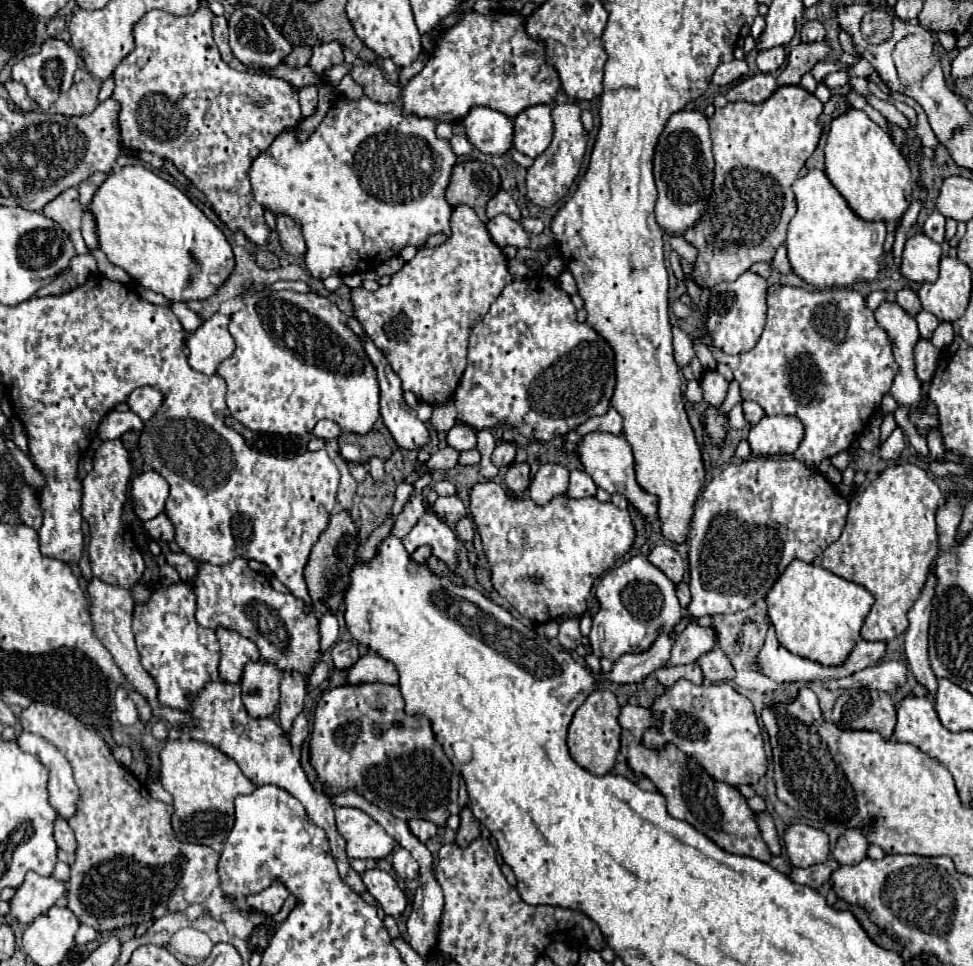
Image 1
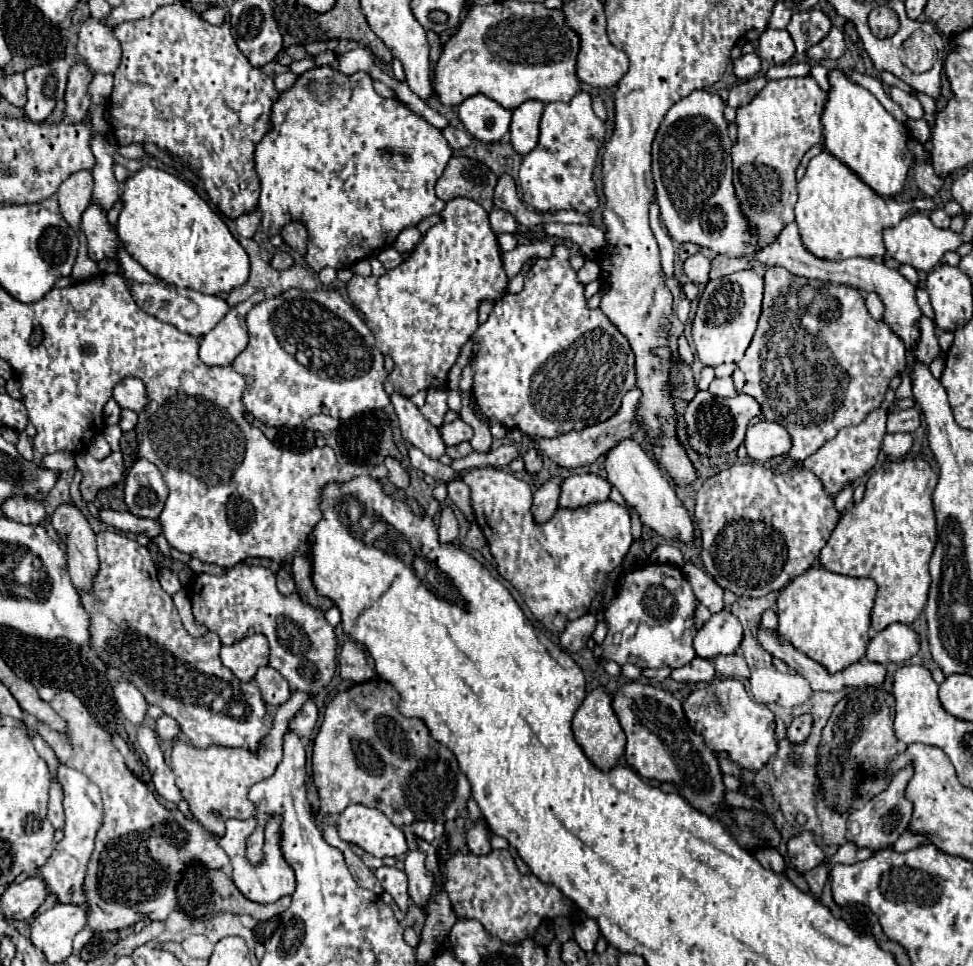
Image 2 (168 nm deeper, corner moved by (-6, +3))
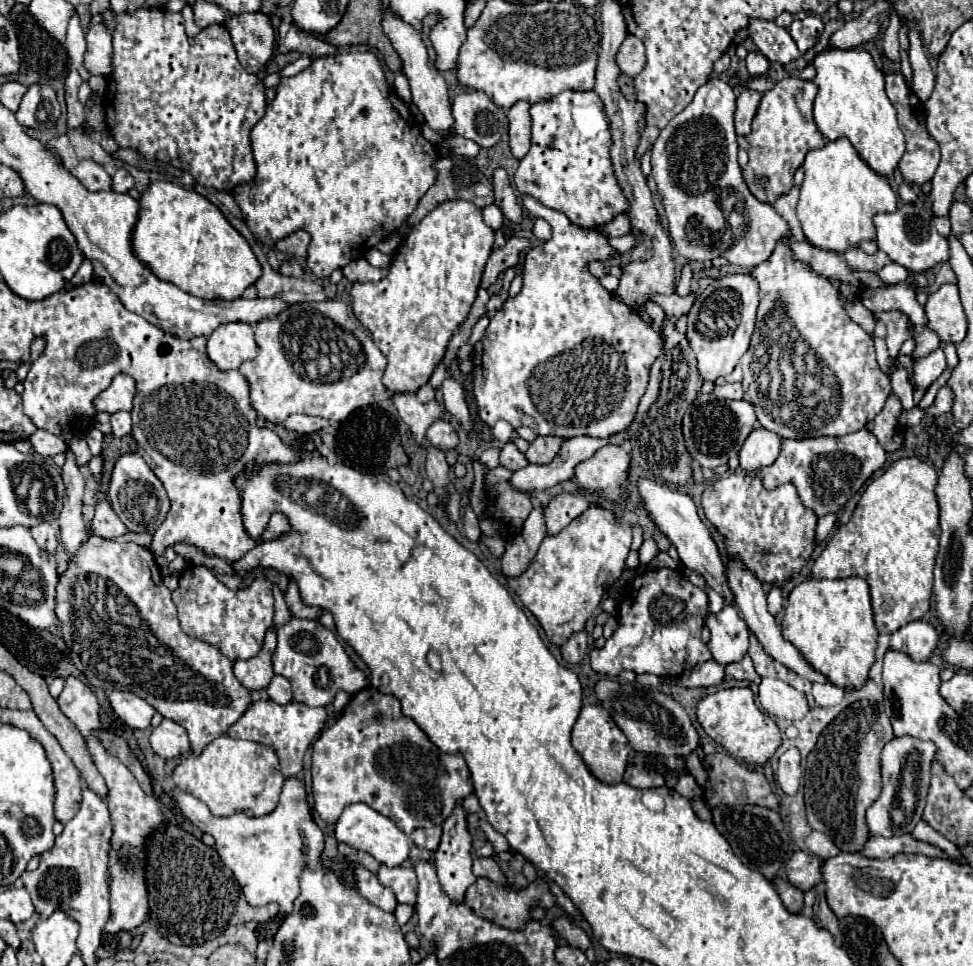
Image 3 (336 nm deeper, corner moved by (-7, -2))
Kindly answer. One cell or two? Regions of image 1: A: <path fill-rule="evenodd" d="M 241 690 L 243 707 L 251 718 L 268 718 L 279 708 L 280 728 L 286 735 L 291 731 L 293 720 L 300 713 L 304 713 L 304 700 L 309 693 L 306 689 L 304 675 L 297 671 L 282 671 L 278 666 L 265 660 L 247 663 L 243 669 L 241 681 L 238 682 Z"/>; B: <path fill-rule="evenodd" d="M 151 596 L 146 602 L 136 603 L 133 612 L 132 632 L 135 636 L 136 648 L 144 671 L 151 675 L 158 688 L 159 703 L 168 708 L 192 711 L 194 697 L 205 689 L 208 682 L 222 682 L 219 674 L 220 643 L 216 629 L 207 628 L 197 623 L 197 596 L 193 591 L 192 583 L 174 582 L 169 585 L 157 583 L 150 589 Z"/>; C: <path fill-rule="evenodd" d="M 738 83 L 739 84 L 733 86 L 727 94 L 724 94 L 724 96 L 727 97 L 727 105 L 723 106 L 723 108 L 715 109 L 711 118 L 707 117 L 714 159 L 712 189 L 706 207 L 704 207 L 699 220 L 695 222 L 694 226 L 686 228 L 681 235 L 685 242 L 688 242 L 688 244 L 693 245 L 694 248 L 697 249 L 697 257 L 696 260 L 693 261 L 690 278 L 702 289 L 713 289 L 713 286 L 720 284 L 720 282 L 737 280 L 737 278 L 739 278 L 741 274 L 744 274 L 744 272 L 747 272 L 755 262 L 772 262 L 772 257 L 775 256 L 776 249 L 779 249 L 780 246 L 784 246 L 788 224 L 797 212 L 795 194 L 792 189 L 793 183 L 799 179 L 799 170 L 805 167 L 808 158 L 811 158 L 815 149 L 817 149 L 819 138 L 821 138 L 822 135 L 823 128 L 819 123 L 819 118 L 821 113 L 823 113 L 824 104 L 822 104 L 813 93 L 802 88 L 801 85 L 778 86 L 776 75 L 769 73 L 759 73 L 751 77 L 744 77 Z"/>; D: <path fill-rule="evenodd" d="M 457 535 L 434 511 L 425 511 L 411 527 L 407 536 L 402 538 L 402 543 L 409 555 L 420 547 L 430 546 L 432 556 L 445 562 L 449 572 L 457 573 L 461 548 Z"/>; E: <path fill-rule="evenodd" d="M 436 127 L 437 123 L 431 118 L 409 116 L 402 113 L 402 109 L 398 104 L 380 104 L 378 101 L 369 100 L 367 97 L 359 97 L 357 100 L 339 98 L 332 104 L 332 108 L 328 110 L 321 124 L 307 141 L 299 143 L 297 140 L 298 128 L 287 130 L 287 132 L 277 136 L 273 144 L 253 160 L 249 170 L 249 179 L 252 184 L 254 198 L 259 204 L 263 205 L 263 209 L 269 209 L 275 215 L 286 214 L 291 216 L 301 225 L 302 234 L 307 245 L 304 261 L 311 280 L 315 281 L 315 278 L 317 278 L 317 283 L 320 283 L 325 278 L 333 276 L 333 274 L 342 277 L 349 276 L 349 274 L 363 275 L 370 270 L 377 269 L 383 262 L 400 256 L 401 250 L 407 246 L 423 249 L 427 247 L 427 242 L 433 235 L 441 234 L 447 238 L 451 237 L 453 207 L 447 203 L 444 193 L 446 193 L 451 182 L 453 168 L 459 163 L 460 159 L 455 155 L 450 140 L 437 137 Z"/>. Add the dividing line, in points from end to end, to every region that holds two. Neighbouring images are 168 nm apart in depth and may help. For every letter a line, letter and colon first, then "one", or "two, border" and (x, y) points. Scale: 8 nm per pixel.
A: two, border (282, 671), (279, 681), (278, 707)
B: one
C: two, border (778, 86), (769, 97), (759, 103), (743, 100), (727, 101)
D: one
E: one

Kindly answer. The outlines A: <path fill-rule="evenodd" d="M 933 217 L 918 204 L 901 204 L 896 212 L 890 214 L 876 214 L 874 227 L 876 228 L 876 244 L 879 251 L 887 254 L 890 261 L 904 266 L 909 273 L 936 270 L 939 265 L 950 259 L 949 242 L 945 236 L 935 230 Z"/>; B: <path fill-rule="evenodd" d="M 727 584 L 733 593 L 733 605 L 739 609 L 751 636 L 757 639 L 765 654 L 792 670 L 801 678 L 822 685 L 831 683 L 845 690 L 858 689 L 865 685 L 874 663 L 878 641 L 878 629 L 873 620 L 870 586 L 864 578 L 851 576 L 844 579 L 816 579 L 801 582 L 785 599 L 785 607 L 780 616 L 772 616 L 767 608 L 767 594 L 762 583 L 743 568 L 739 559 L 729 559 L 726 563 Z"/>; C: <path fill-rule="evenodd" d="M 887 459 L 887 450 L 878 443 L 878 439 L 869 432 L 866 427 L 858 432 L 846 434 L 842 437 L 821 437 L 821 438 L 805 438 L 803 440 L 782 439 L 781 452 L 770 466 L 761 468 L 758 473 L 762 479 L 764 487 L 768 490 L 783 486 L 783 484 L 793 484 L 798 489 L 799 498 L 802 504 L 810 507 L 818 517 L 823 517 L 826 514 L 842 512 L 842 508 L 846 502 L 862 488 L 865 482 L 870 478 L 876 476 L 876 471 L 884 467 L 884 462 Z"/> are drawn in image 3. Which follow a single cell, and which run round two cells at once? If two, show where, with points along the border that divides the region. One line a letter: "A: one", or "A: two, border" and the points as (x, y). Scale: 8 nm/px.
A: one
B: two, border (779, 616), (781, 636), (789, 641), (830, 682)
C: one

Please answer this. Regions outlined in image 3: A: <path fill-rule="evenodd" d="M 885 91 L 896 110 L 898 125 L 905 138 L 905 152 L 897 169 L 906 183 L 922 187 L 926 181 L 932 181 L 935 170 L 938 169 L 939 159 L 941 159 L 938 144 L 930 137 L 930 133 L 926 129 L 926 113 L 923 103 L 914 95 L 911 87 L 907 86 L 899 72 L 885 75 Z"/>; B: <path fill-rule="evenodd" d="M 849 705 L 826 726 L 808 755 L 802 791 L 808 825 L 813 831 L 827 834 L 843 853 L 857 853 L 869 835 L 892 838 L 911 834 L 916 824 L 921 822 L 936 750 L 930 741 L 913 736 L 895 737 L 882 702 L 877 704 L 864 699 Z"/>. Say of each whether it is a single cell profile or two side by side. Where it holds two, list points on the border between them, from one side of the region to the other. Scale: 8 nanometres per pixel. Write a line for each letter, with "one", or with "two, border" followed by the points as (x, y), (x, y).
A: one
B: two, border (895, 737), (880, 753), (880, 792), (865, 809), (864, 813), (866, 829), (869, 834)

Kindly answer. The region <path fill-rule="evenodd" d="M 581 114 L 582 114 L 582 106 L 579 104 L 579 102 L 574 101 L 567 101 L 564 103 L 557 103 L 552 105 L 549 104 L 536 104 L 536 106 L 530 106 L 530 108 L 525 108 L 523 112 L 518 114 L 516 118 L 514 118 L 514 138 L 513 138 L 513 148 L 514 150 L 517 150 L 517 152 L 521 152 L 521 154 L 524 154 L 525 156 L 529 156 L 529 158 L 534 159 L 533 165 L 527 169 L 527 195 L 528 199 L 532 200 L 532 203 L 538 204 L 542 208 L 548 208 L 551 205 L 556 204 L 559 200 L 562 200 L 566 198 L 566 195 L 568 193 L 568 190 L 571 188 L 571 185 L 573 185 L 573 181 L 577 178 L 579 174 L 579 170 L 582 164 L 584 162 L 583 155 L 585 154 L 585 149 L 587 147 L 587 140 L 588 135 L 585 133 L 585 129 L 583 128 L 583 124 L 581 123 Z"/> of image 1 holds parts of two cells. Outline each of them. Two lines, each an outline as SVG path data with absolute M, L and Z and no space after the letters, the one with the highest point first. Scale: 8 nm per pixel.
M567 101L552 107L554 134L551 145L534 159L533 165L527 169L526 179L528 199L542 208L548 208L566 198L580 172L579 166L584 162L583 155L588 143L588 135L581 123L581 114L582 106L579 102Z
M536 104L514 118L513 148L535 159L551 145L554 134L552 105Z

